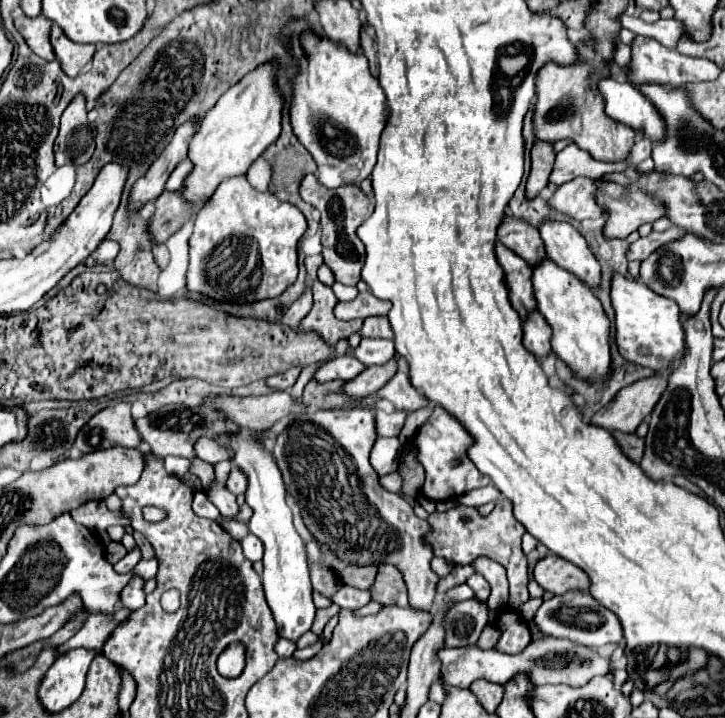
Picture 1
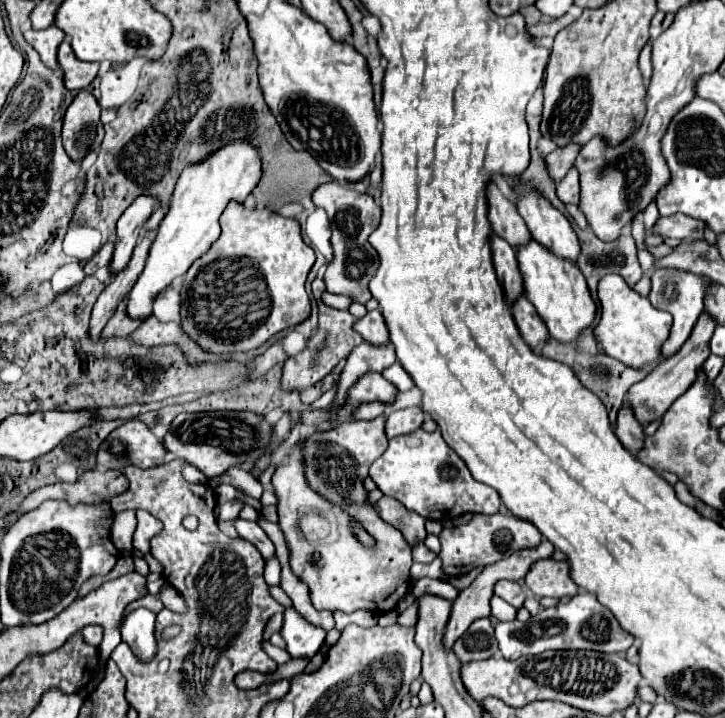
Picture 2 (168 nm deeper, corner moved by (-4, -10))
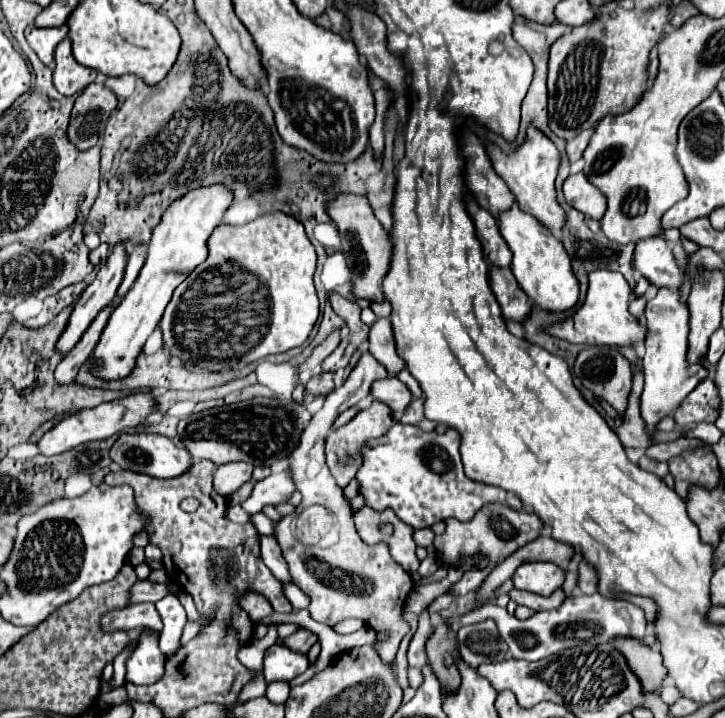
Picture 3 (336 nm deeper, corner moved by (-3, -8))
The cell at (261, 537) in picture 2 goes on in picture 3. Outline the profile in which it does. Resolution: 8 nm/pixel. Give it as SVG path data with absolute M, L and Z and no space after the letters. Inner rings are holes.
M261 535L261 559L269 567L269 571L279 579L279 581L291 581L287 573L287 565L281 557L281 547L271 535Z

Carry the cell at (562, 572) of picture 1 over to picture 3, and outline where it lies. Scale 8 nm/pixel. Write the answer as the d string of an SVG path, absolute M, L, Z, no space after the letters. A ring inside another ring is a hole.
M547 561L537 563L525 563L513 573L515 589L531 591L537 595L551 595L555 589L559 589L565 581L565 571Z

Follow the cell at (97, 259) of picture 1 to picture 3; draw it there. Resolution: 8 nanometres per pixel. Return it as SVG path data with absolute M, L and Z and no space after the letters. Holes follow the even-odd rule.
M101 243L97 249L91 251L89 261L91 261L93 265L101 265L101 263L107 259L107 255L109 255L109 245L107 245L107 243Z

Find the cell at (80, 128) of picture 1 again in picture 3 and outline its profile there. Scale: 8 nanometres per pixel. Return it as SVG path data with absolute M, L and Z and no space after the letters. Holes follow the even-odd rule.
M91 83L75 99L71 121L67 127L69 141L79 149L93 147L105 129L105 119L117 107L117 97L111 89Z

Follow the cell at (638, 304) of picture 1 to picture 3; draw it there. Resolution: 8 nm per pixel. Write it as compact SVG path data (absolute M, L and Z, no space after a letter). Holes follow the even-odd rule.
M597 269L597 271L589 273L589 289L587 289L585 301L577 309L577 313L567 317L563 323L549 327L547 331L559 339L569 341L569 343L635 347L637 343L645 341L647 325L643 319L637 319L635 315L629 313L629 297L631 297L631 287L621 273Z

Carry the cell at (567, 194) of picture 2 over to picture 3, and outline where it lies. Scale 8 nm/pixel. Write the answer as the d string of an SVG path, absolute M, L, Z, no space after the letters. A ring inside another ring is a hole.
M583 173L569 175L565 179L563 195L571 207L579 209L581 213L585 213L593 219L601 219L605 213L605 197L601 195L601 191L595 185L591 185L587 181L587 177Z

